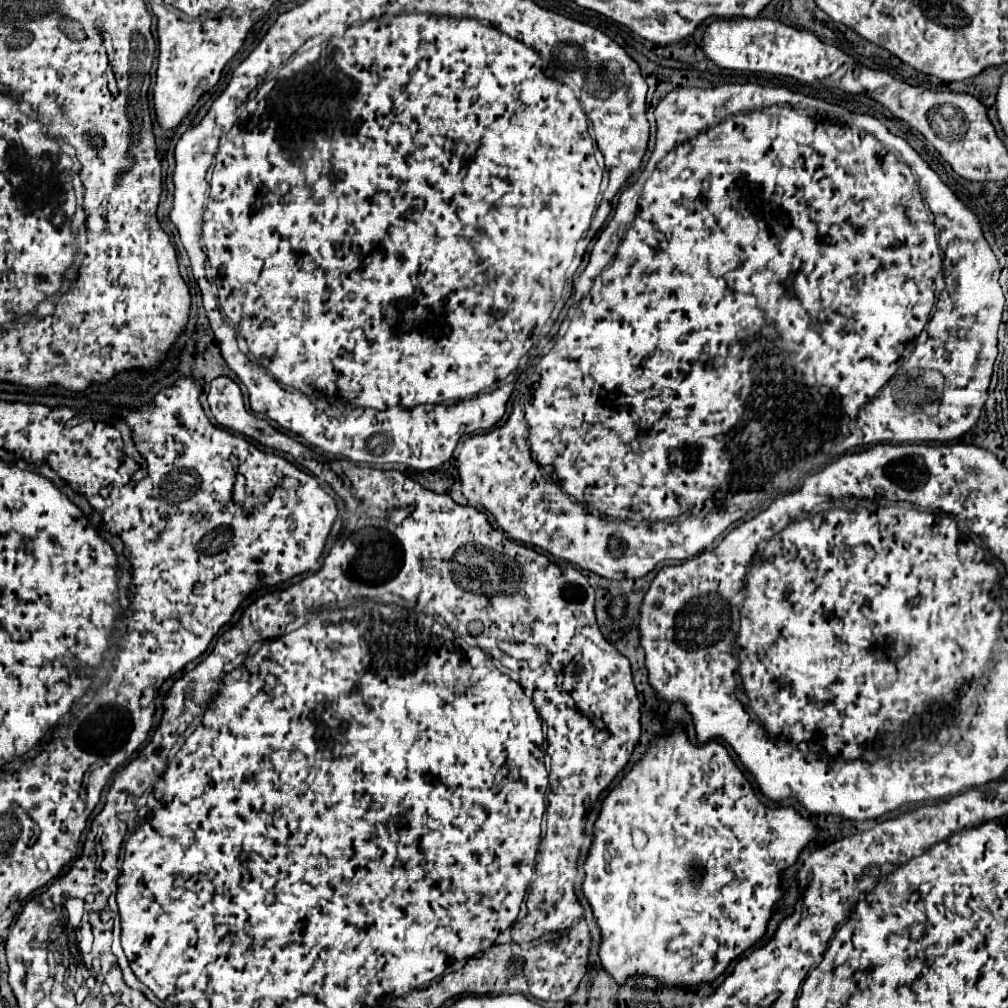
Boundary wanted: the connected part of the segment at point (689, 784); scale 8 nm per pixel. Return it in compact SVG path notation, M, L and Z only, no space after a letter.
M682 730L672 732L666 738L658 738L650 744L646 754L640 758L638 764L632 766L632 770L612 788L612 792L602 802L602 812L594 824L594 842L588 850L588 858L584 862L584 896L588 898L594 918L602 932L602 944L600 944L600 962L604 970L618 980L618 984L624 984L628 976L634 974L650 974L654 978L664 980L666 986L696 986L702 982L716 980L730 960L740 956L744 950L748 950L754 942L758 942L766 930L768 918L772 914L772 906L782 898L780 886L778 886L778 874L792 866L802 852L802 848L816 836L816 826L808 820L804 820L794 808L768 808L764 806L754 790L752 784L744 778L744 774L738 770L734 760L730 758L728 750L718 742L708 742L702 746L694 746L688 742L686 734Z

